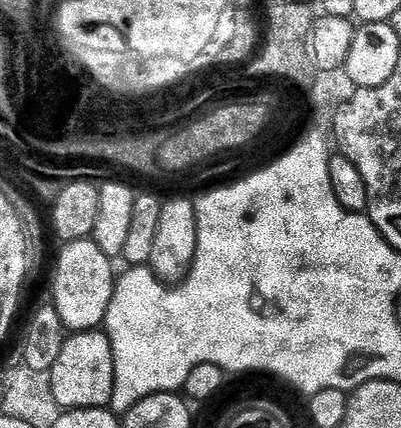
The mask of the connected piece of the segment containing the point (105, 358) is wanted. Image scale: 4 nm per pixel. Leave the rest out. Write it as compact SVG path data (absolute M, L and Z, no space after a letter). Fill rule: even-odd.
M103 329L72 332L65 337L62 353L58 355L58 360L54 360L54 368L50 372L50 391L53 394L53 403L57 407L60 405L61 411L111 407L114 392L114 352Z

